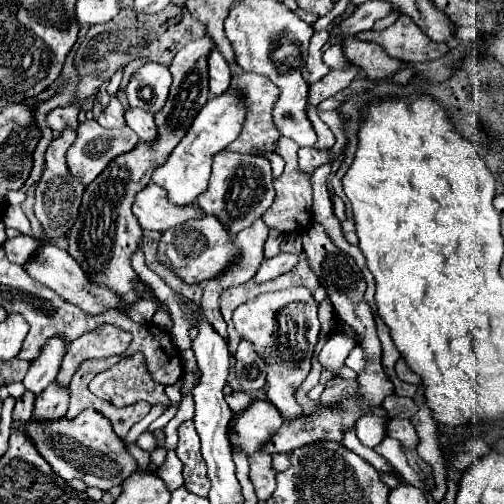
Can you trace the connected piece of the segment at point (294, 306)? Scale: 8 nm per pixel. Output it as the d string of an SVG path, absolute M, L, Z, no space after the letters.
M289 288L281 292L261 294L245 304L241 304L233 312L235 328L241 336L253 342L255 352L267 364L267 384L265 394L277 406L277 410L285 418L301 416L303 408L297 406L293 398L293 390L307 378L311 370L311 356L317 344L319 334L319 320L317 320L317 302L309 288Z

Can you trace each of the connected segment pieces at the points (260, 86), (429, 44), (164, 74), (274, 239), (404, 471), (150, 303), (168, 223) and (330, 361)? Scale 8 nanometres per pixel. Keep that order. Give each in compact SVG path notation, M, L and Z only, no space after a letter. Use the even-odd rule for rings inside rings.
M239 74L231 80L231 86L233 88L241 88L249 98L247 102L247 118L245 118L245 124L243 124L243 130L241 130L241 136L237 136L237 140L233 140L233 144L229 144L229 152L239 152L239 154L253 154L253 156L263 156L267 152L277 152L277 140L281 138L279 130L275 128L273 124L273 118L271 118L271 112L273 112L273 106L277 102L277 96L281 94L279 88L267 78L267 76L261 76L261 74Z
M405 14L385 30L365 30L363 40L383 46L389 56L405 62L437 60L449 50L447 44L437 44L427 34L423 34L419 26Z
M147 64L137 70L137 74L131 78L127 86L127 98L131 108L141 108L149 114L157 114L169 96L171 86L171 72L167 66L161 64ZM151 88L151 98L143 98L141 90Z
M269 232L267 242L265 242L265 258L273 258L273 256L277 256L281 252L279 250L281 240L283 240L283 234L281 232Z
M385 436L385 438L374 450L386 458L407 483L430 493L431 490L427 488L423 479L409 466L404 451L400 447L402 444L396 439L390 439L389 436Z
M137 300L132 305L125 305L122 313L131 318L135 322L147 323L155 312L158 311L161 303L158 300Z
M149 184L145 190L137 194L133 204L133 214L137 216L143 230L165 232L173 226L183 224L185 220L199 218L201 208L197 208L197 202L187 204L187 208L177 208L177 204L169 204L165 188Z
M341 330L333 332L327 338L327 342L325 342L325 346L323 346L321 354L319 354L319 360L321 360L323 368L331 370L331 372L341 368L353 346L355 346L355 340L347 332L341 332Z

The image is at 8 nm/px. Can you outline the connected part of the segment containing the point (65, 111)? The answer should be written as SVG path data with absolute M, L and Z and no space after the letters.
M80 105L56 108L47 114L47 122L53 130L62 131L65 128L71 128L77 131L79 123L77 115L80 111Z

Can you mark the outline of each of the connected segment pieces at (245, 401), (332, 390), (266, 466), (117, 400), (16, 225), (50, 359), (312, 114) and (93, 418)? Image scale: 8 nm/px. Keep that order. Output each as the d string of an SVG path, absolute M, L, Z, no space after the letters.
M235 392L235 394L229 394L225 400L233 412L243 412L243 408L247 408L253 402L253 396L247 392Z
M333 378L325 386L325 392L321 396L321 404L323 406L333 406L333 404L341 402L341 398L347 398L347 396L353 396L353 394L357 394L357 382L355 380Z
M260 451L248 457L249 480L255 486L258 500L265 502L275 490L275 472L271 470L271 455Z
M135 352L133 356L117 362L117 366L97 374L91 380L89 390L116 407L131 405L138 400L147 400L151 406L169 404L163 386L151 380L141 352Z
M9 205L4 213L3 221L7 228L21 230L21 232L31 236L31 226L29 226L29 220L23 214L21 206Z
M51 338L49 344L43 348L41 356L35 362L31 362L23 386L31 390L35 396L39 396L55 380L65 352L67 352L67 344L61 338Z
M313 106L307 108L307 114L309 114L309 120L311 120L311 124L313 124L315 132L317 132L318 140L315 148L319 148L319 150L331 148L331 146L335 144L335 136L333 136L333 132L329 130L329 126L327 126L325 122L321 122L321 118L317 116L317 110L315 110Z
M85 410L75 420L67 418L53 422L31 420L27 424L27 430L41 456L51 464L53 472L67 482L79 478L87 486L111 490L113 486L119 486L121 480L127 480L139 468L137 460L127 452L121 438L113 434L109 420L105 420L105 416L101 416L95 410Z

